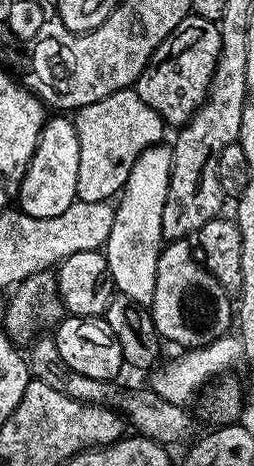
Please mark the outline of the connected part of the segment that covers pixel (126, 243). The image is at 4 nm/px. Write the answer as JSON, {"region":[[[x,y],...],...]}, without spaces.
{"region":[[[160,145],[145,149],[129,169],[129,177],[114,204],[115,216],[105,244],[105,254],[111,280],[118,294],[150,305],[157,285],[157,261],[164,246],[161,217],[165,213],[165,197],[171,176],[171,147]]]}

